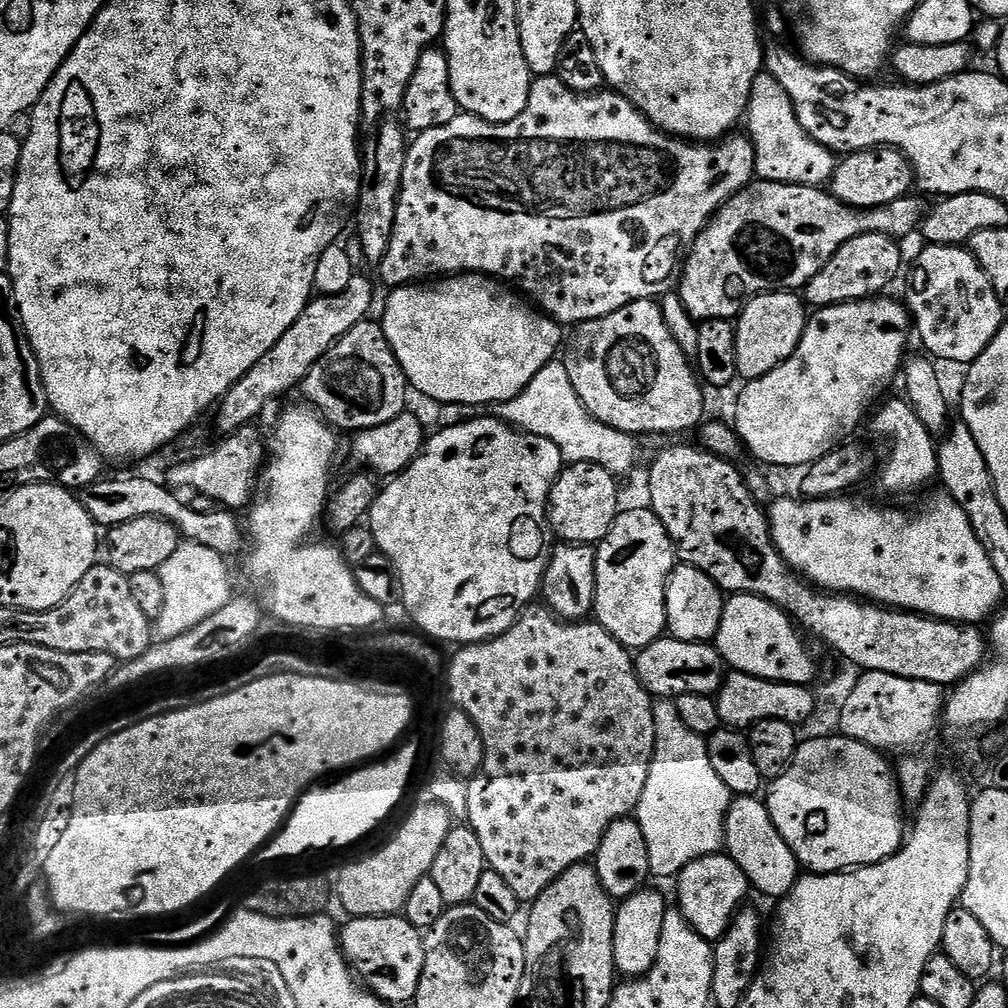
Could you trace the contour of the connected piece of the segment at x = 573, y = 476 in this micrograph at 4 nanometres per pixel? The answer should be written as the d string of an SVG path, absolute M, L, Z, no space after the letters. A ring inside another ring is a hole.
M568 464L554 482L548 499L547 523L551 531L564 544L599 545L606 538L621 507L616 493L617 477L597 464ZM553 528L553 529L552 529Z

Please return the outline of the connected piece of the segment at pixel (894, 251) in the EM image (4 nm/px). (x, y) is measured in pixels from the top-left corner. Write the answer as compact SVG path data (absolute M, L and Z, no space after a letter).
M862 234L858 238L850 238L850 242L846 242L846 246L842 246L842 250L838 250L838 254L834 254L834 258L830 258L830 262L826 262L826 266L822 266L818 274L814 274L814 278L810 278L808 285L802 289L803 299L813 309L819 310L835 304L849 304L855 300L879 297L883 288L888 288L895 282L896 275L904 264L904 252L900 247L901 241L886 234Z

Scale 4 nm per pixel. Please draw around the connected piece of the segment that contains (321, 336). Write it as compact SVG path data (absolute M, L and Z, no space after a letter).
M353 274L350 278L350 286L342 290L342 294L330 294L329 296L317 295L309 300L308 305L298 314L294 326L278 338L276 345L250 370L233 388L224 395L224 399L218 405L220 413L216 416L216 428L220 434L237 432L243 428L255 425L256 419L267 410L268 404L275 402L279 396L284 396L287 392L292 392L301 387L310 374L314 362L322 358L331 350L347 332L354 330L358 322L369 319L372 303L376 300L377 285L368 276Z

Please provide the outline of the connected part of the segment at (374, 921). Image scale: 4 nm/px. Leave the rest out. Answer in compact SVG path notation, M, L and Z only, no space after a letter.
M403 914L394 916L354 916L338 932L340 951L344 953L353 973L373 996L385 1005L411 1005L422 978L424 936Z

